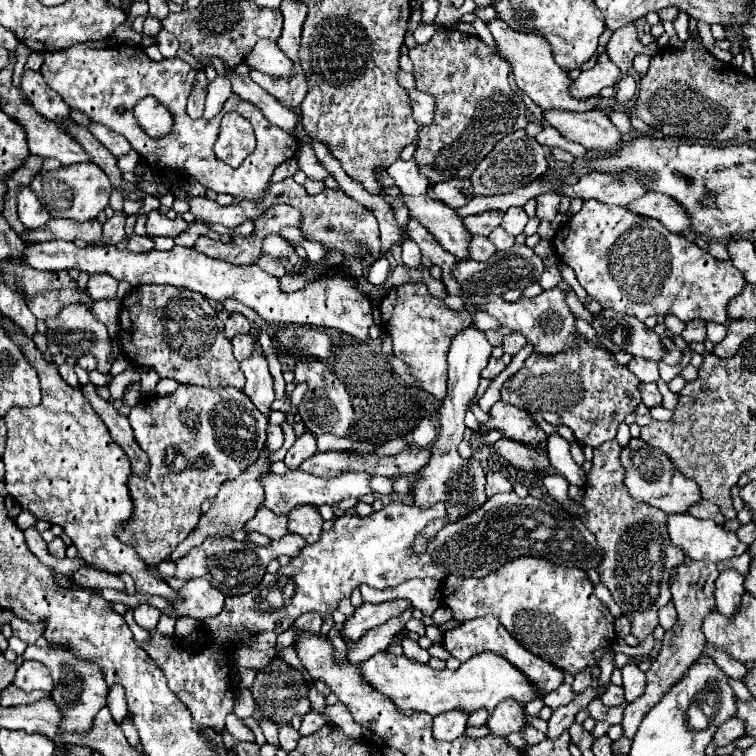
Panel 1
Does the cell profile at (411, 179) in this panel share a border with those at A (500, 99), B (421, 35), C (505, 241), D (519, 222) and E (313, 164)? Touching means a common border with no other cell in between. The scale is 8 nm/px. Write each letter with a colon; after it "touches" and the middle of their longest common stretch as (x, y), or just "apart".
A: touches (420, 173)
B: apart
C: apart
D: apart
E: apart

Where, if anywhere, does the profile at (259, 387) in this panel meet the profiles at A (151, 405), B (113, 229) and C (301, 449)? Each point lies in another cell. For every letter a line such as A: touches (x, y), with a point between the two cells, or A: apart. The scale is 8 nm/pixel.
A: touches (253, 404)
B: apart
C: apart

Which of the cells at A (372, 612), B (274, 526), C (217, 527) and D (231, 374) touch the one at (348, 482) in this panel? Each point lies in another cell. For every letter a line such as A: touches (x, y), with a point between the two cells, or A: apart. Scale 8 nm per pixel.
A: apart
B: touches (274, 512)
C: touches (263, 486)
D: apart

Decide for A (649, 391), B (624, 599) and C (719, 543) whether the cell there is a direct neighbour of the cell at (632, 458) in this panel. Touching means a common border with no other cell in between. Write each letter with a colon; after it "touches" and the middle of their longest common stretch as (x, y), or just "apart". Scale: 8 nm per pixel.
A: apart
B: touches (629, 492)
C: touches (676, 512)

